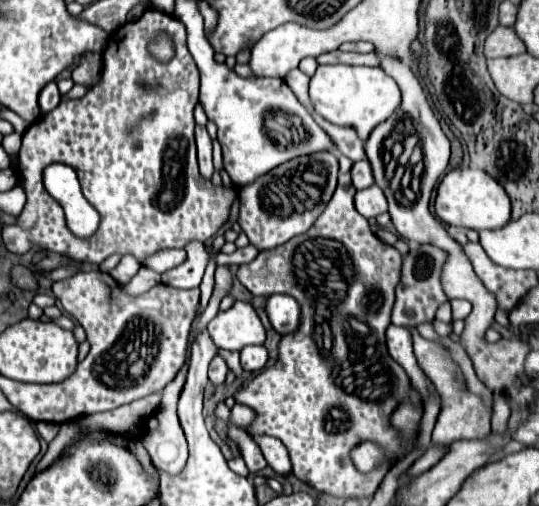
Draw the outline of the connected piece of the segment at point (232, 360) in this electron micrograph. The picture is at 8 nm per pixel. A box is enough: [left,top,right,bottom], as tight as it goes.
[218,349,243,377]

